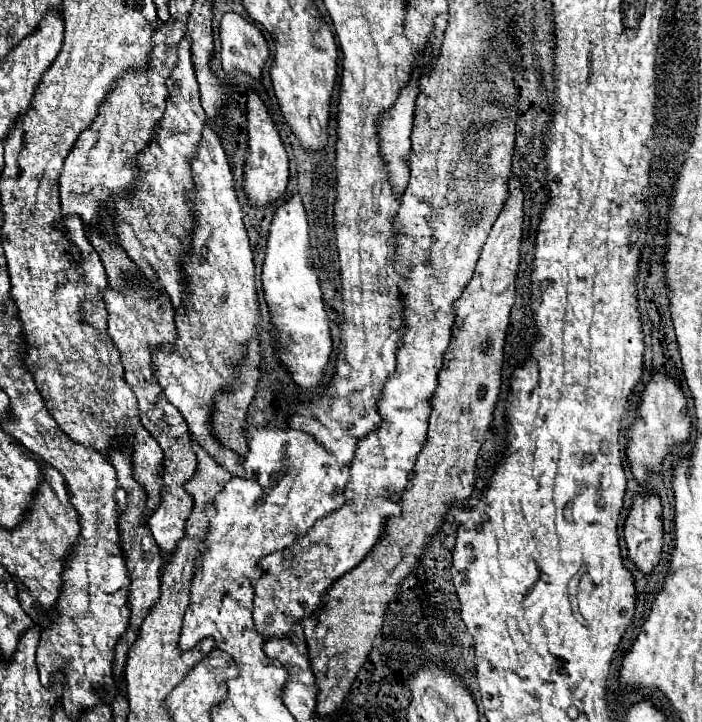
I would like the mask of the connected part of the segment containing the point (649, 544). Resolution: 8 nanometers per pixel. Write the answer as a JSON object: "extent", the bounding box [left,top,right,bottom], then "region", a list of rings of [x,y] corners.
{"extent":[625,495,661,575],"region":[[[637,495],[625,519],[625,543],[631,561],[651,575],[661,555],[661,499],[657,495]]]}

